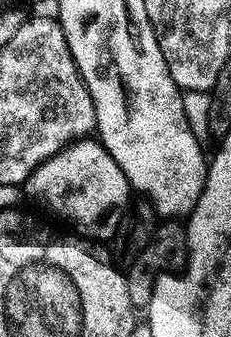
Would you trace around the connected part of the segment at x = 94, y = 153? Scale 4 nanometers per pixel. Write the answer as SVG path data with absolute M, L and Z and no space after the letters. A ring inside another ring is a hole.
M88 136L72 142L49 160L45 160L27 177L25 190L39 202L44 202L55 214L60 214L75 232L81 231L88 240L107 240L120 233L123 215L133 191L125 172L109 156L103 143Z

